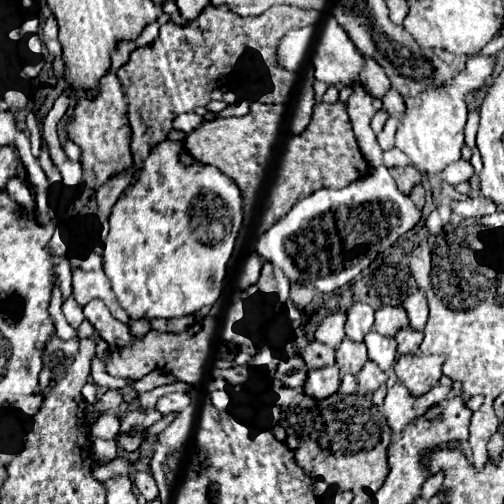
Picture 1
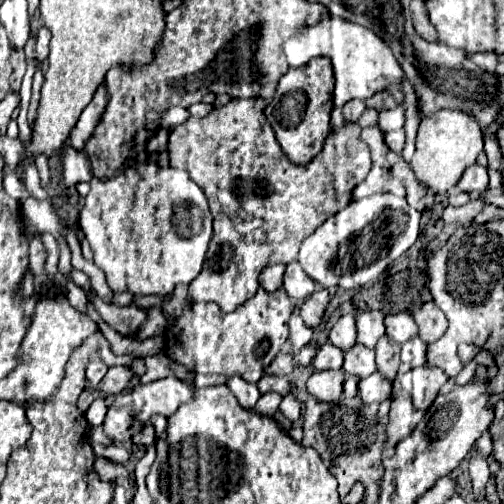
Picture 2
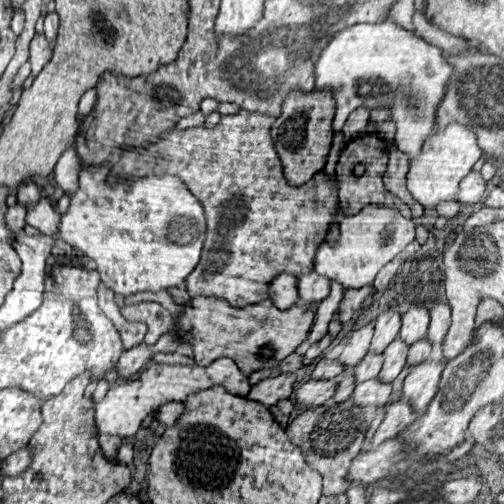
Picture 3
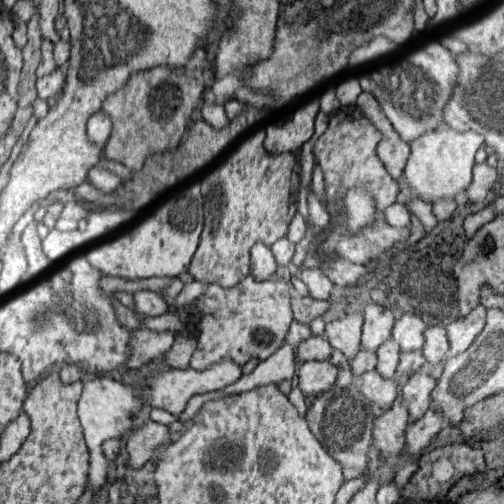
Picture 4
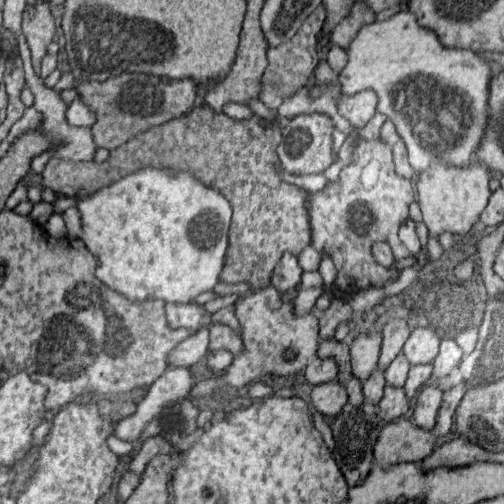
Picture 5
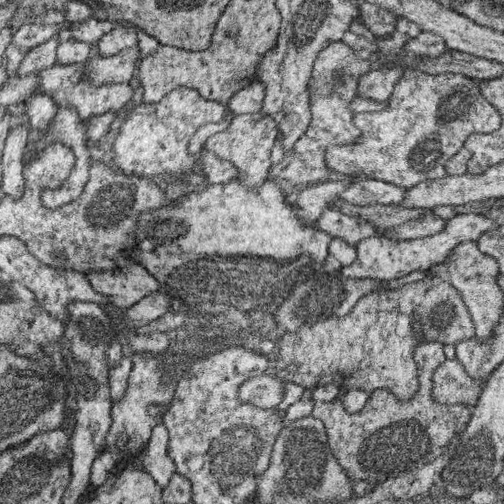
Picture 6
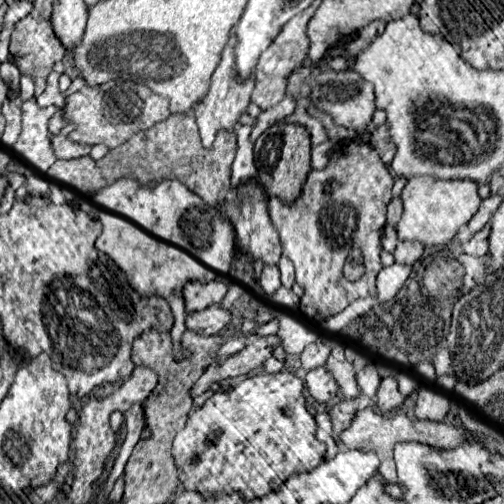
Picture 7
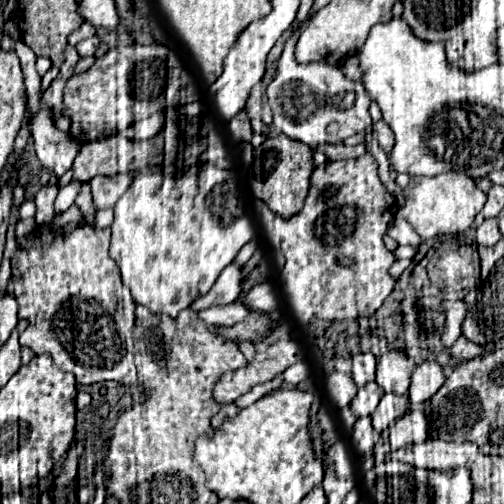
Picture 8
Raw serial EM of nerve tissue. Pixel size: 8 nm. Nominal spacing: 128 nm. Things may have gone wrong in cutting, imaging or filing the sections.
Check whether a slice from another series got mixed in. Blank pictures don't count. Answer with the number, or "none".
6

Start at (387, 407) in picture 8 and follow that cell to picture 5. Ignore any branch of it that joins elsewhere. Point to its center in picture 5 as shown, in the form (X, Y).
(419, 376)

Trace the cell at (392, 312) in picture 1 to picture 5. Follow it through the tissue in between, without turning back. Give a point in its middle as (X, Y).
(422, 347)

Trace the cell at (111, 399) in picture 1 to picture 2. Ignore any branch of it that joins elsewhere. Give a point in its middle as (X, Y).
(117, 377)

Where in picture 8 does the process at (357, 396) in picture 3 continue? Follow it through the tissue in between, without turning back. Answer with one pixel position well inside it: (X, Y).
(365, 439)

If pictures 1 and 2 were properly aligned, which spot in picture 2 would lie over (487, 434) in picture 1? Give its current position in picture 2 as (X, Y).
(484, 446)

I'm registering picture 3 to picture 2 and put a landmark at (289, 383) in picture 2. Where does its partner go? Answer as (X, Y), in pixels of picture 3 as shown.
(285, 385)

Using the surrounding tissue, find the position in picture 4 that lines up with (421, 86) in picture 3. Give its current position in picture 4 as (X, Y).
(404, 69)

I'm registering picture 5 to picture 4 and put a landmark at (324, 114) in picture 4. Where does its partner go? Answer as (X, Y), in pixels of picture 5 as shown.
(341, 138)

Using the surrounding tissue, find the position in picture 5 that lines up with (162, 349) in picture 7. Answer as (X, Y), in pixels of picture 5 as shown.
(158, 365)

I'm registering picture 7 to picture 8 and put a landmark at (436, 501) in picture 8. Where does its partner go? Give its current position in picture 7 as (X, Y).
(461, 488)

